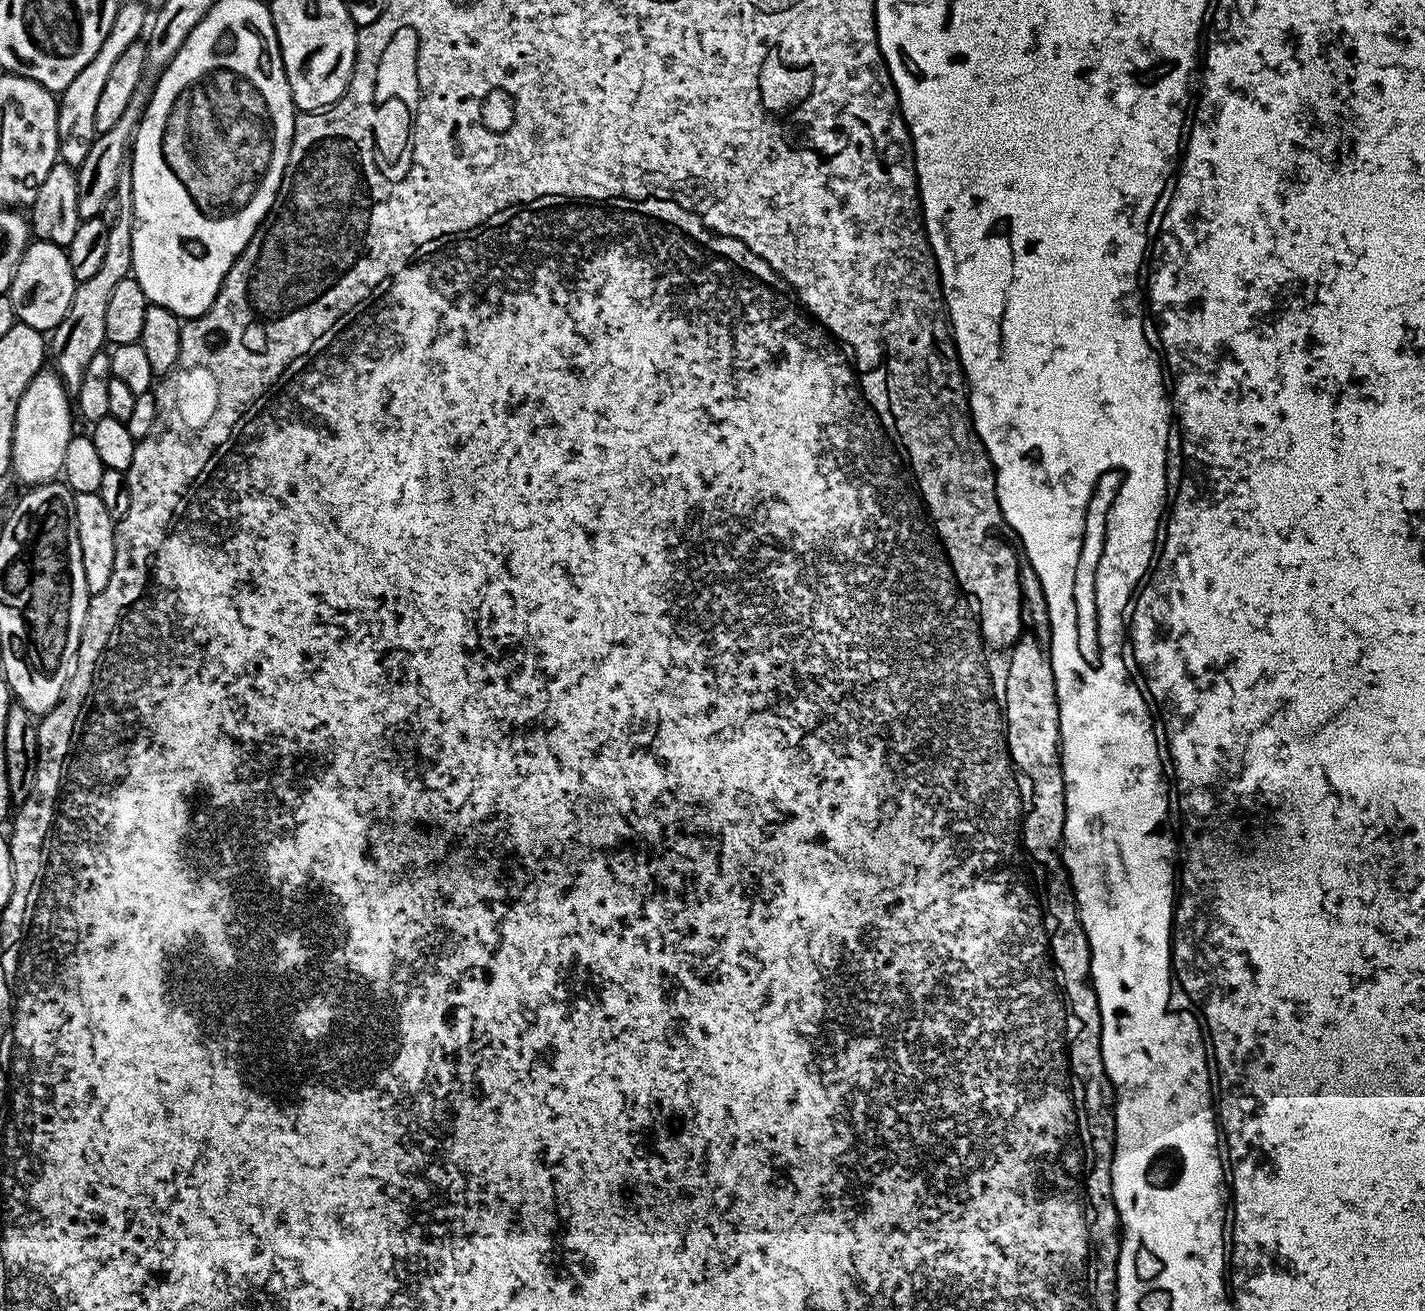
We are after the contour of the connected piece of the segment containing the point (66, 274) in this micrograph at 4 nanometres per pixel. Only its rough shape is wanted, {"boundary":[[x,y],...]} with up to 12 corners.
{"boundary":[[33,239],[6,295],[48,334],[77,283],[61,245]]}

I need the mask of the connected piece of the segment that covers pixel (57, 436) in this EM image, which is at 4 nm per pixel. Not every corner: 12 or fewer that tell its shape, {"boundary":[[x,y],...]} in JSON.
{"boundary":[[41,370],[16,411],[11,475],[63,473],[74,434],[70,393]]}

